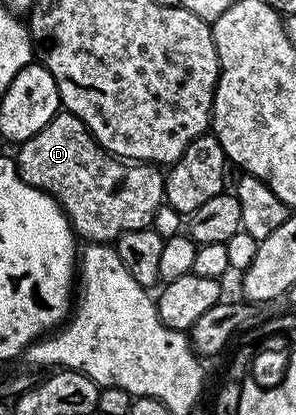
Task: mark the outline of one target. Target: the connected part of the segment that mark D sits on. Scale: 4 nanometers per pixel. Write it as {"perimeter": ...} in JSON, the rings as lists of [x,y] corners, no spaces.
{"perimeter":[[[68,110],[58,114],[32,138],[26,138],[18,147],[17,165],[20,176],[28,184],[43,190],[58,202],[71,221],[71,229],[84,243],[111,244],[125,232],[148,229],[157,216],[157,208],[165,198],[165,174],[160,167],[150,162],[128,162],[110,154],[87,131],[87,125]]]}

